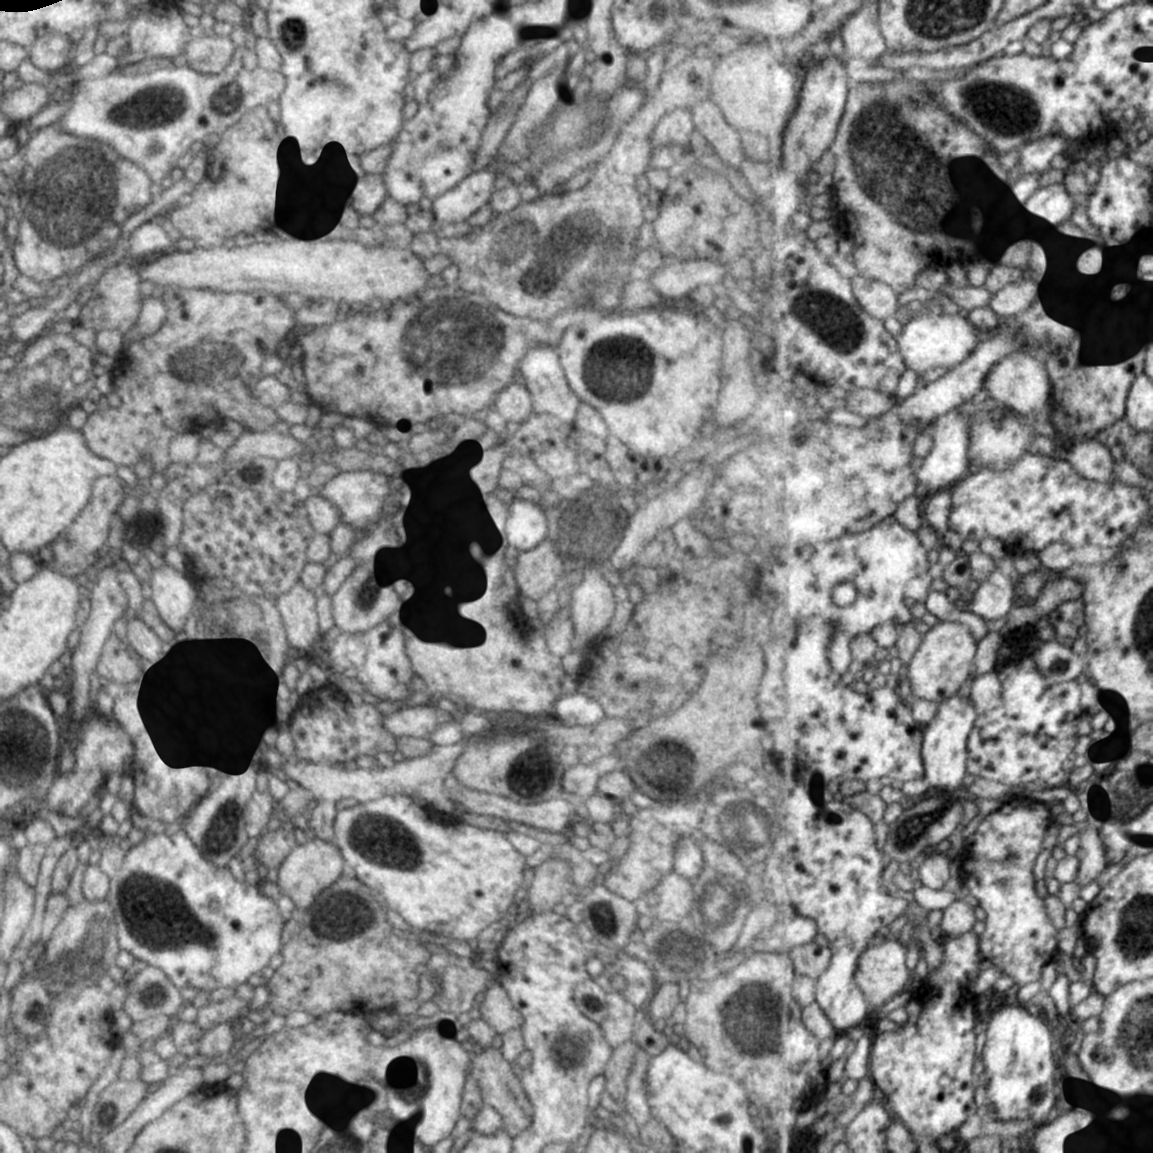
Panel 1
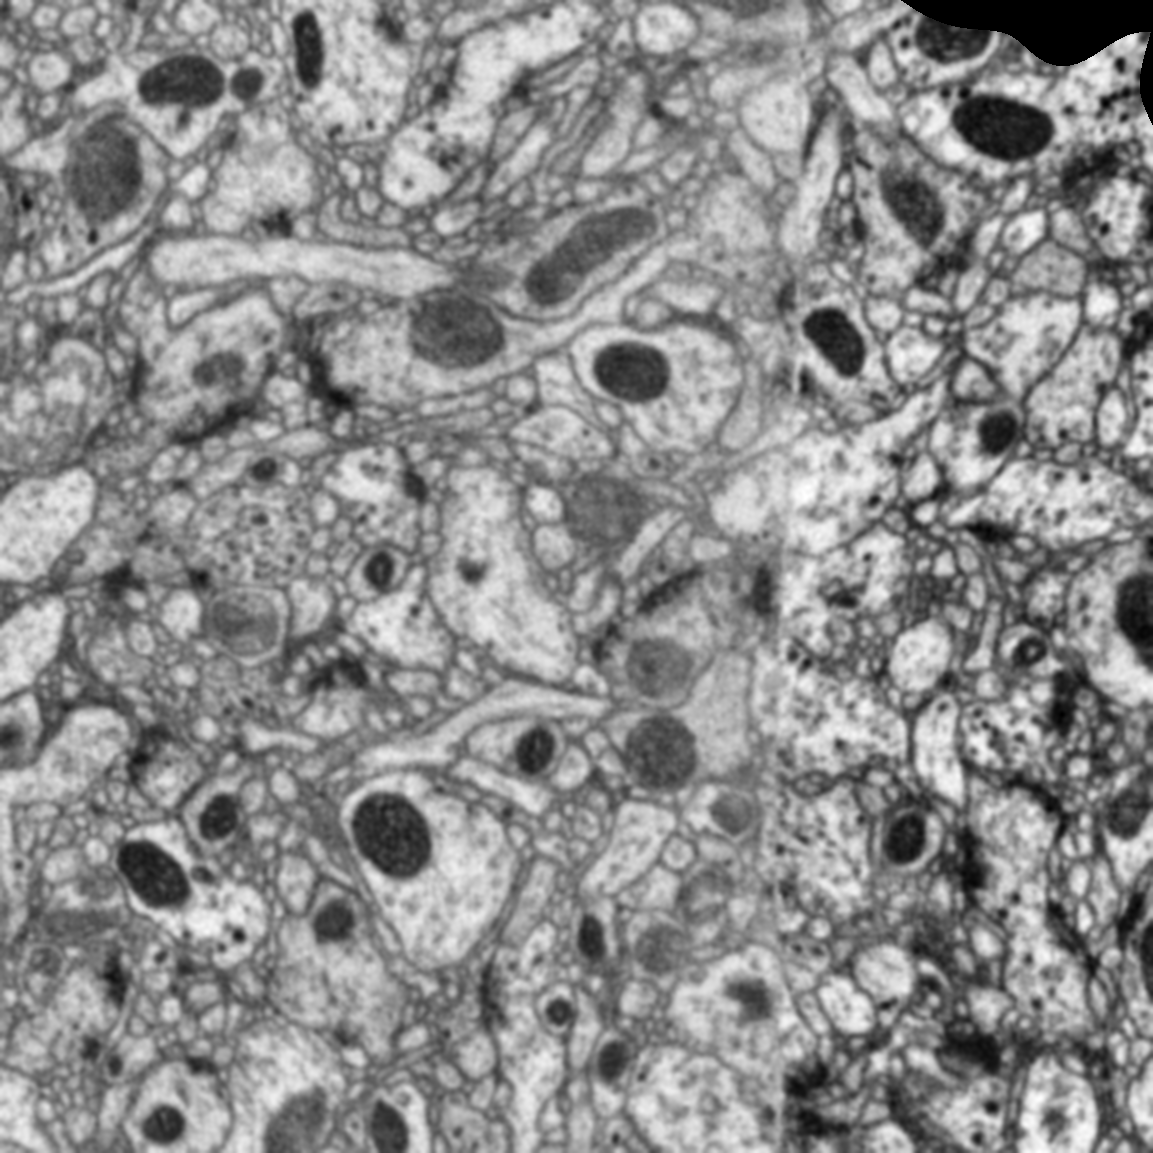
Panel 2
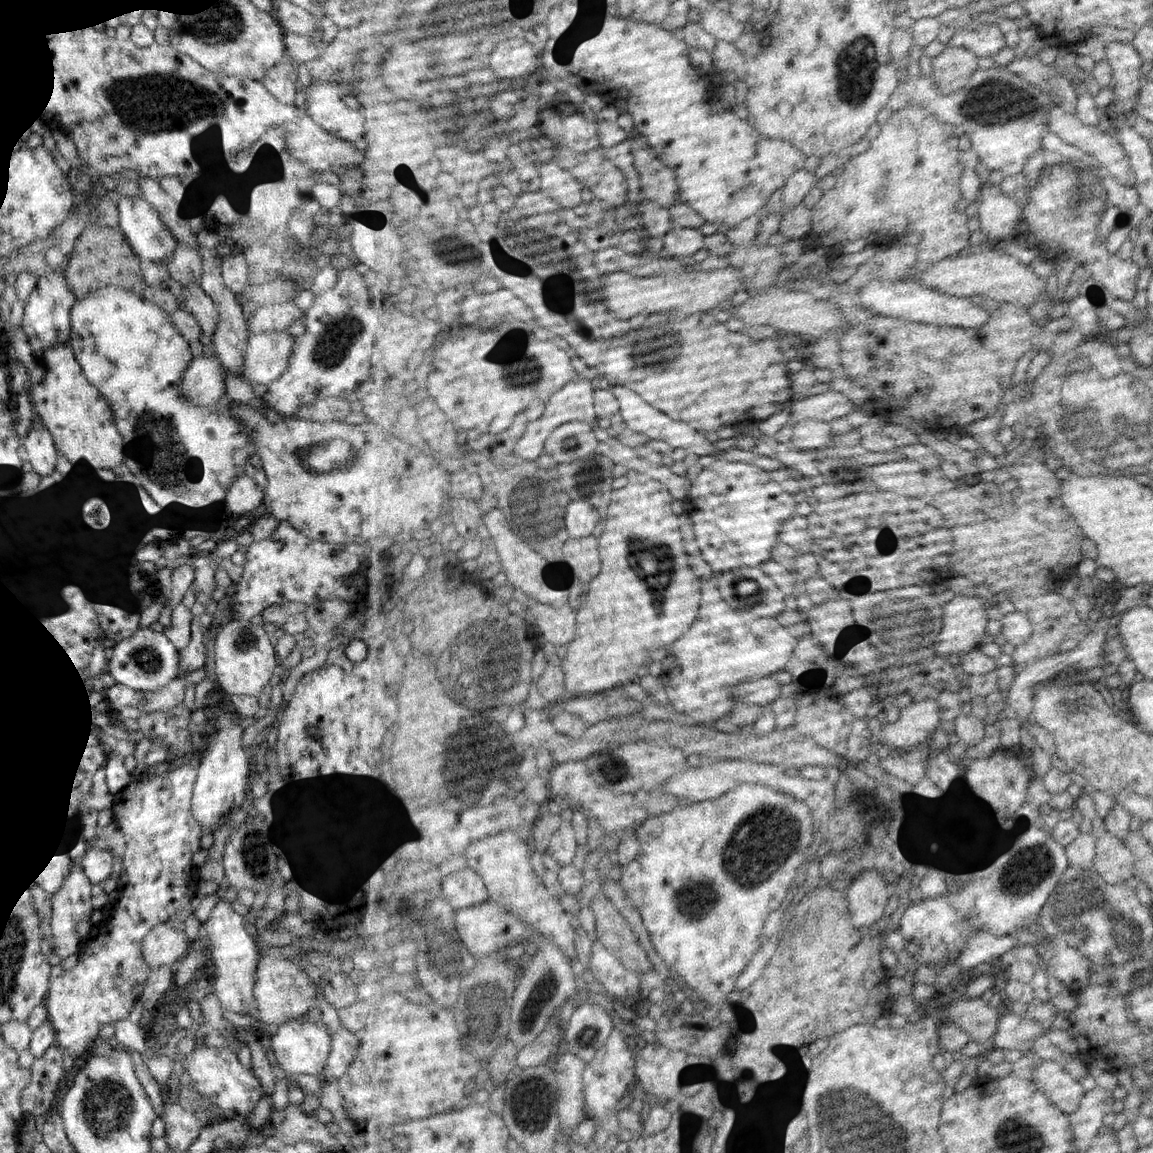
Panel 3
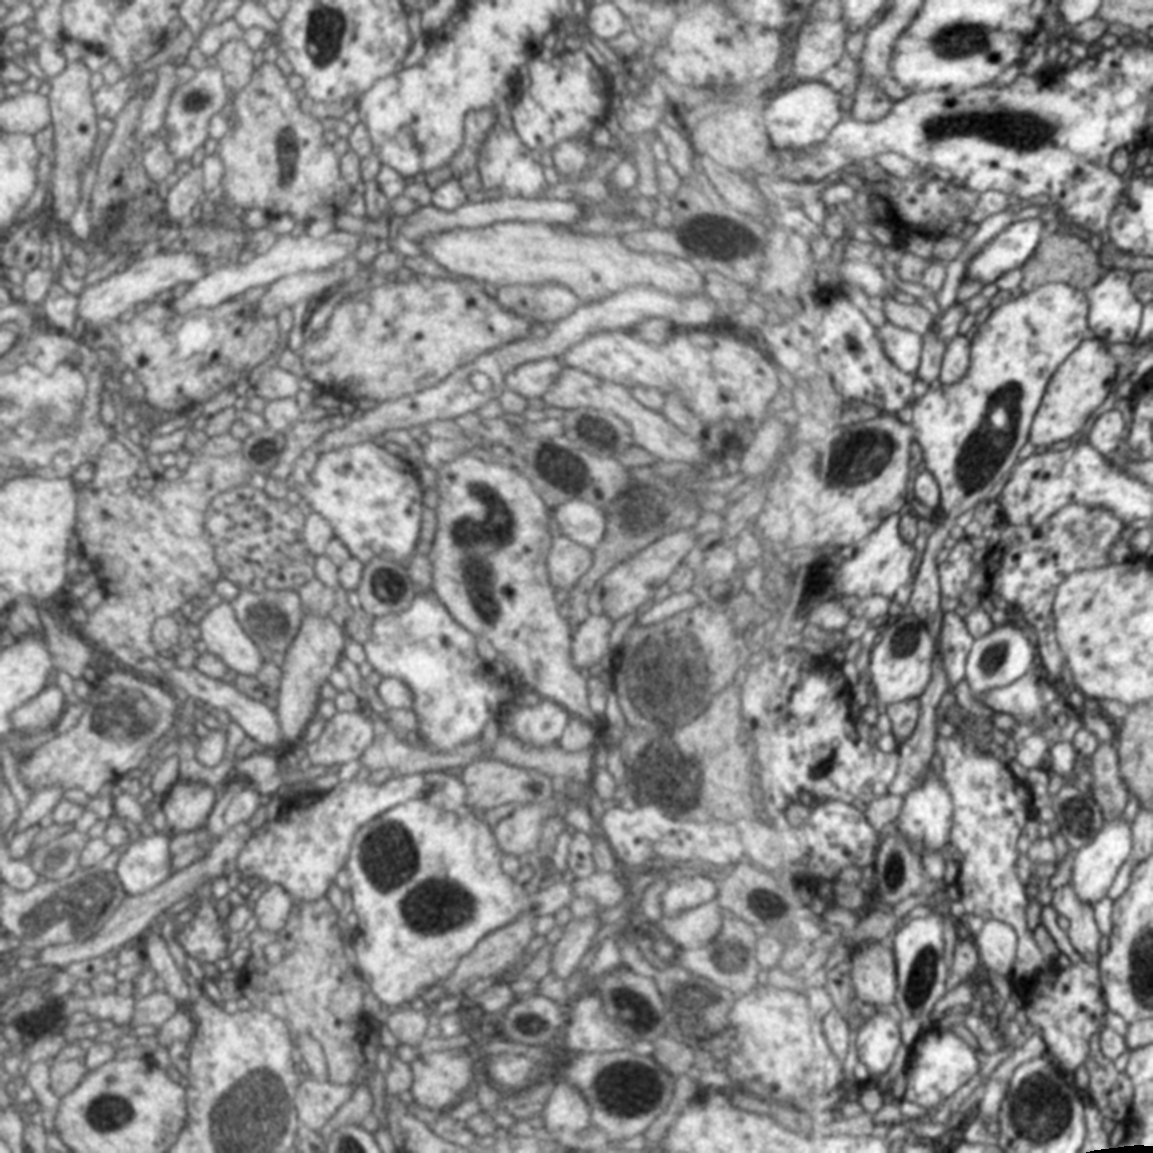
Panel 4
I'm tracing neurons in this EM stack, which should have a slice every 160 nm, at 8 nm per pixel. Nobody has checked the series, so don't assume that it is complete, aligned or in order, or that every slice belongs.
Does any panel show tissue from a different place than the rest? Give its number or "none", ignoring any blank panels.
none

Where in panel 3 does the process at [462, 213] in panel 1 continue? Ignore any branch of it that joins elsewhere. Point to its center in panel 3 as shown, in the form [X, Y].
[685, 243]

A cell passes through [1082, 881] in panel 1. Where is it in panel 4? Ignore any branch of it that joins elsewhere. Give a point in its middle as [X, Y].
[1084, 933]

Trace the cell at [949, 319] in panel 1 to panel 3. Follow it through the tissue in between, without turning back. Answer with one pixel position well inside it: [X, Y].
[265, 357]

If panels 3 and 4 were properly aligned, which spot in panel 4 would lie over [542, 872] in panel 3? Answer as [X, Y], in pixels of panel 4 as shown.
[604, 874]

